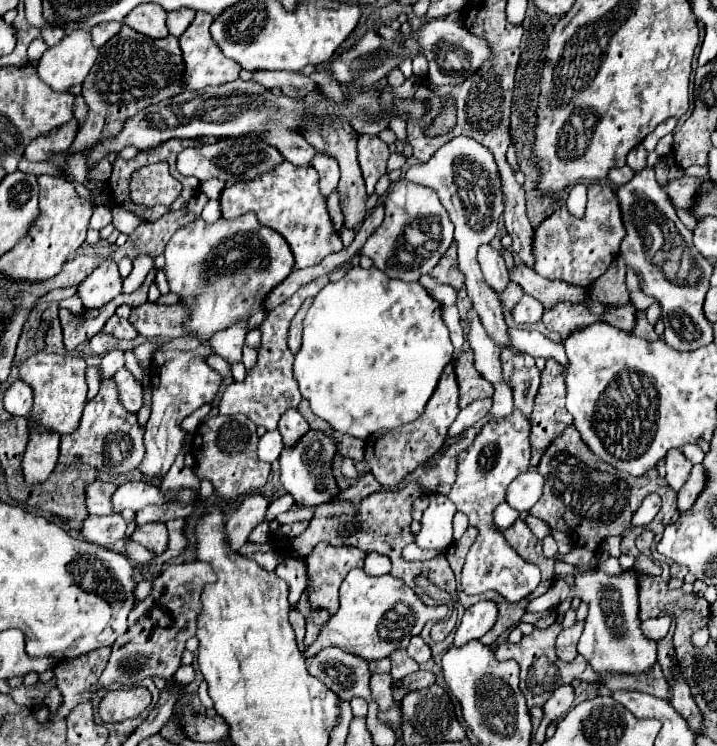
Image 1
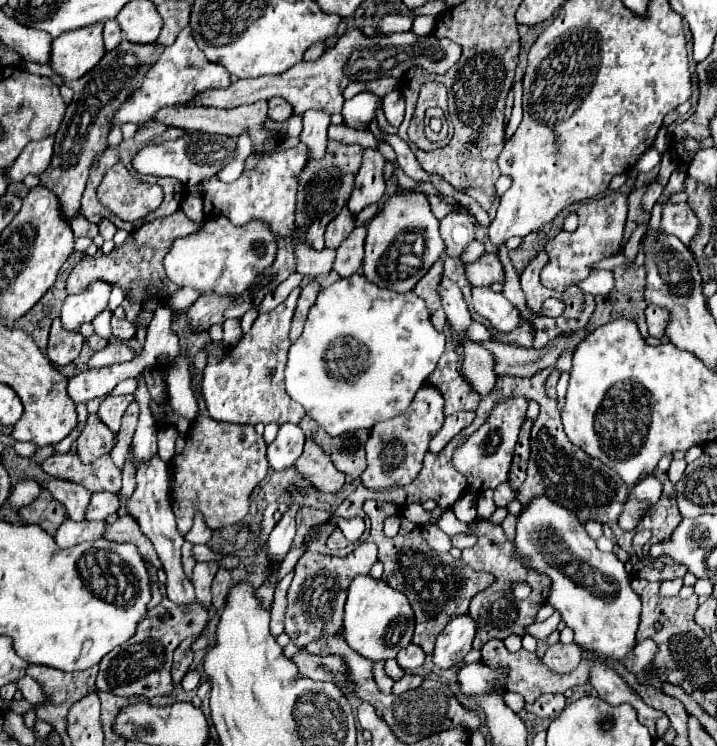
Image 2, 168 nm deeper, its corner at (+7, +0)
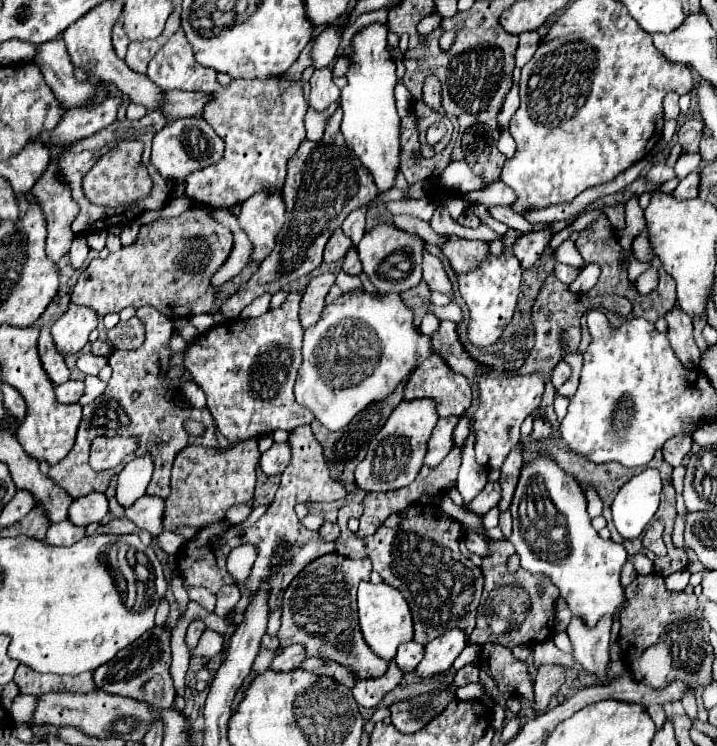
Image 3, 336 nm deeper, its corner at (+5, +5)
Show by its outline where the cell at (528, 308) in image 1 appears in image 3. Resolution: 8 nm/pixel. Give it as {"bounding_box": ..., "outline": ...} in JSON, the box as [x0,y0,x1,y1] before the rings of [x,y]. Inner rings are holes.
{"bounding_box":[458,230,522,346],"outline":[[[508,230],[504,234],[506,254],[502,258],[490,254],[478,270],[458,276],[458,290],[460,290],[460,294],[468,306],[468,316],[470,316],[468,336],[478,346],[494,344],[502,336],[504,328],[508,326],[508,322],[512,320],[512,314],[516,310],[516,298],[520,292],[520,274],[522,274],[520,262],[512,254],[512,242],[516,240],[516,236],[518,234],[514,230]]]}

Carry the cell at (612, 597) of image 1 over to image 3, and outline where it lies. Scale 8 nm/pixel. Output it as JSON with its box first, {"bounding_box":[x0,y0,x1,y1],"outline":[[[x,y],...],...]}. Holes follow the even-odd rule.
{"bounding_box":[510,458,628,628],"outline":[[[536,458],[522,468],[510,512],[514,520],[510,542],[520,556],[520,566],[532,574],[550,578],[572,616],[582,618],[588,628],[594,628],[602,616],[614,620],[620,616],[626,602],[620,572],[628,554],[622,544],[598,536],[586,512],[586,496],[568,474],[558,470],[556,462]]]}

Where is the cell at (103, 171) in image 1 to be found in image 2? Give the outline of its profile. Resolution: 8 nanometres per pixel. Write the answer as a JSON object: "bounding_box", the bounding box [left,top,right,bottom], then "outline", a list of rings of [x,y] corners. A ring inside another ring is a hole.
{"bounding_box":[40,41,164,223],"outline":[[[122,41],[122,45],[114,51],[108,51],[104,59],[84,77],[74,83],[66,83],[74,91],[74,99],[66,109],[66,117],[60,125],[60,131],[54,135],[54,155],[50,167],[40,175],[40,185],[48,187],[60,199],[60,213],[68,223],[78,215],[80,199],[88,181],[92,161],[106,149],[106,135],[110,131],[110,121],[114,111],[122,101],[130,97],[134,89],[138,89],[148,73],[148,69],[156,63],[164,47],[152,45],[136,45],[130,41]]]}

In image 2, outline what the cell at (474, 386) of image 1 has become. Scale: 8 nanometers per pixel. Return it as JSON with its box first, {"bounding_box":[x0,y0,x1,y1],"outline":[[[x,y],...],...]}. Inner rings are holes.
{"bounding_box":[424,349,480,415],"outline":[[[452,349],[444,351],[436,365],[436,371],[424,381],[426,385],[434,385],[446,399],[444,415],[452,415],[456,411],[474,411],[480,401],[480,395],[472,393],[468,383],[456,371],[456,361],[458,359]]]}

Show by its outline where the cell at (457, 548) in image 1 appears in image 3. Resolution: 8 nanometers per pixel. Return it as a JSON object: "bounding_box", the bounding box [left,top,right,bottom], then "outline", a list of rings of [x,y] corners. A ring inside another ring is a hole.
{"bounding_box":[468,540,558,648],"outline":[[[488,540],[488,550],[490,554],[482,558],[482,574],[486,578],[486,584],[478,606],[476,628],[472,630],[468,642],[480,646],[486,642],[498,642],[512,648],[516,644],[542,642],[550,638],[554,632],[554,604],[558,600],[558,588],[548,578],[542,580],[542,576],[534,576],[526,570],[508,574],[506,558],[514,554],[514,548],[508,540]]]}

